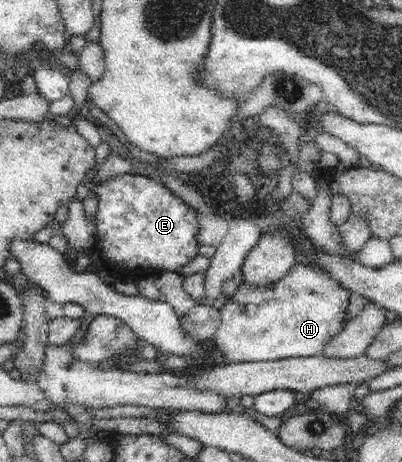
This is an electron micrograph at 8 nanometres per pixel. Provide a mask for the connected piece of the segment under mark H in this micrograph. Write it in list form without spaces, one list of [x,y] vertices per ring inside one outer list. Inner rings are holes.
[[[313,264],[294,265],[288,276],[274,287],[256,289],[241,284],[234,295],[224,300],[224,304],[219,308],[219,326],[213,336],[212,348],[225,364],[273,362],[317,356],[332,337],[344,328],[341,322],[350,296],[348,290],[328,279]]]

